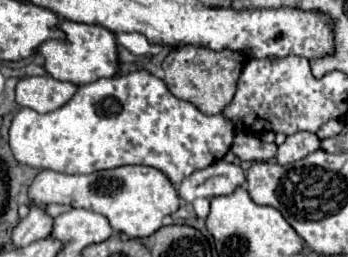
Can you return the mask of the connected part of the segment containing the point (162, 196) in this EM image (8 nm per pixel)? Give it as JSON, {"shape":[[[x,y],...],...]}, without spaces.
{"shape":[[[120,166],[112,170],[94,172],[88,176],[70,176],[54,170],[40,170],[28,186],[28,198],[34,204],[68,204],[72,208],[84,208],[108,218],[110,226],[130,238],[146,238],[162,226],[162,218],[174,214],[180,206],[180,198],[172,182],[156,168],[150,166]]]}

